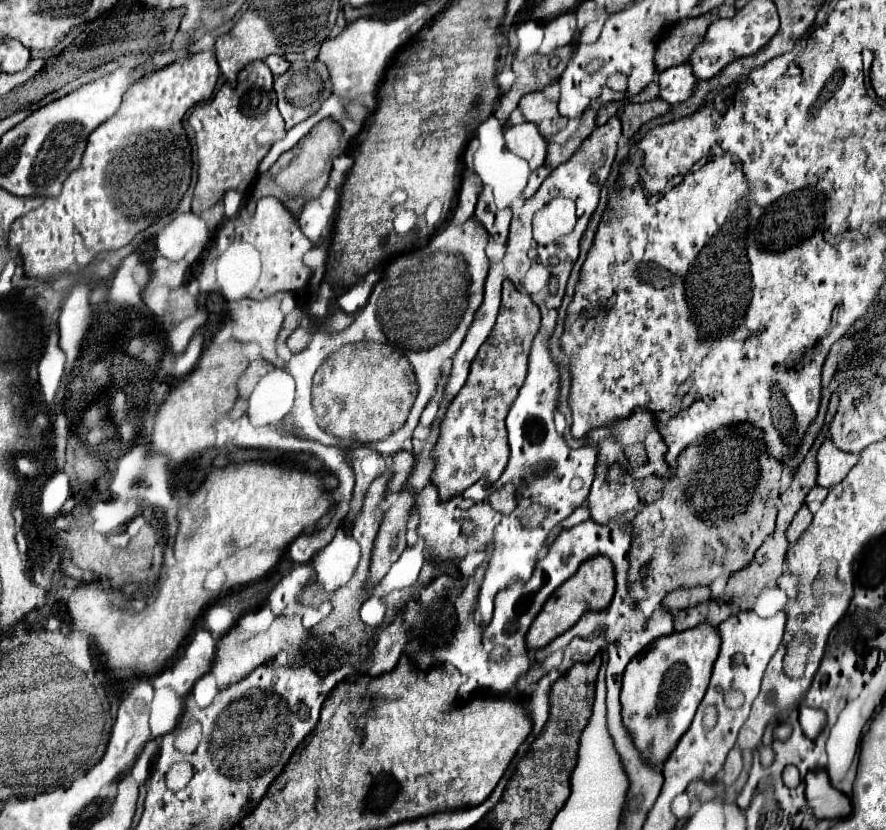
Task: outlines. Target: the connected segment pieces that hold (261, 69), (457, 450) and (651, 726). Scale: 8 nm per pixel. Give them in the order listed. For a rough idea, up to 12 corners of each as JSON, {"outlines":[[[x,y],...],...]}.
{"outlines":[[[248,63],[194,107],[196,215],[244,193],[286,135],[274,77]],[[504,281],[496,325],[432,451],[440,501],[508,463],[504,419],[540,309]],[[702,623],[626,667],[622,723],[652,767],[690,727],[720,649]]]}

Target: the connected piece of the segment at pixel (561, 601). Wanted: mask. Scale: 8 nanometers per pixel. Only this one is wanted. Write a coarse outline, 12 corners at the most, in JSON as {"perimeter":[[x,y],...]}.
{"perimeter":[[598,555],[544,603],[526,635],[544,649],[584,613],[608,609],[614,567]]}

